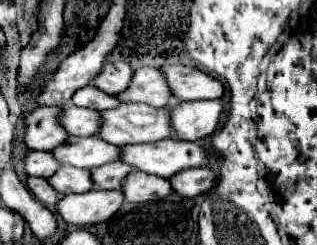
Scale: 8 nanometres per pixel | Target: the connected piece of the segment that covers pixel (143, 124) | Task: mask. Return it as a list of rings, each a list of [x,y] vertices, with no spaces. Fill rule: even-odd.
[[[121,104],[101,114],[103,126],[99,136],[115,146],[127,146],[129,142],[157,142],[171,136],[169,106],[157,110],[155,106],[145,104]]]

